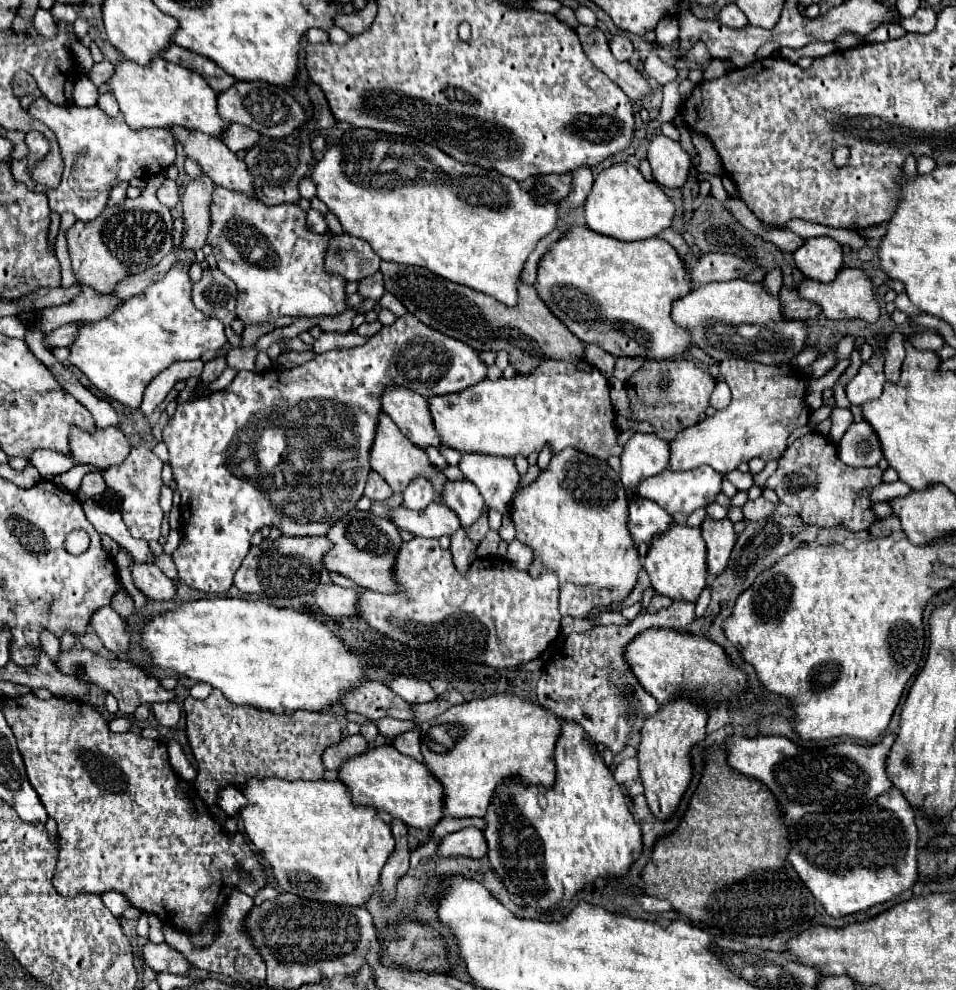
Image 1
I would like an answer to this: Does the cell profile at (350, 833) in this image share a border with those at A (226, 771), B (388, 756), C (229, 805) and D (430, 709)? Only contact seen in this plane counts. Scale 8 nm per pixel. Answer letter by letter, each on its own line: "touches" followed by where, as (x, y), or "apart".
A: touches (280, 778)
B: touches (350, 796)
C: touches (244, 797)
D: apart

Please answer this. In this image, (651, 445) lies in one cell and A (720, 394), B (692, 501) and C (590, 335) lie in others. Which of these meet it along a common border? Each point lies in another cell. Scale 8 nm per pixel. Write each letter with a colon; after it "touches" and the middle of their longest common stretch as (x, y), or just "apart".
A: apart
B: touches (647, 477)
C: apart

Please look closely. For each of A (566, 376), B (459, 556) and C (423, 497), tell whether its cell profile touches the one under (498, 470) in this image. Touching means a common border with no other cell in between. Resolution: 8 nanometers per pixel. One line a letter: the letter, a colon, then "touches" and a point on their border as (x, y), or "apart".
A: touches (488, 454)
B: apart
C: apart

